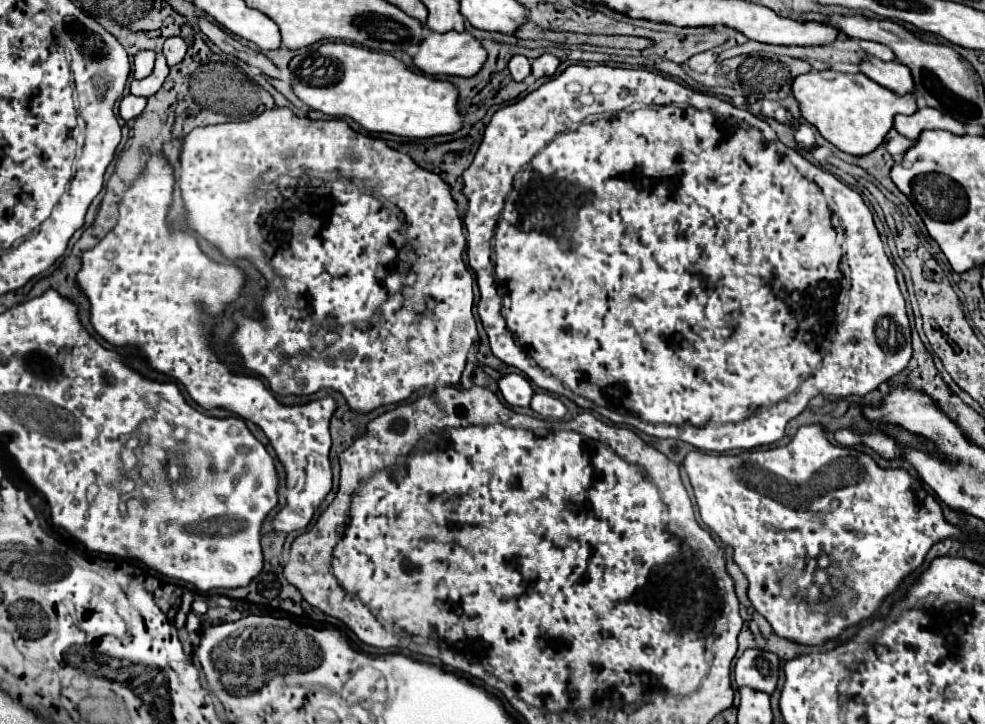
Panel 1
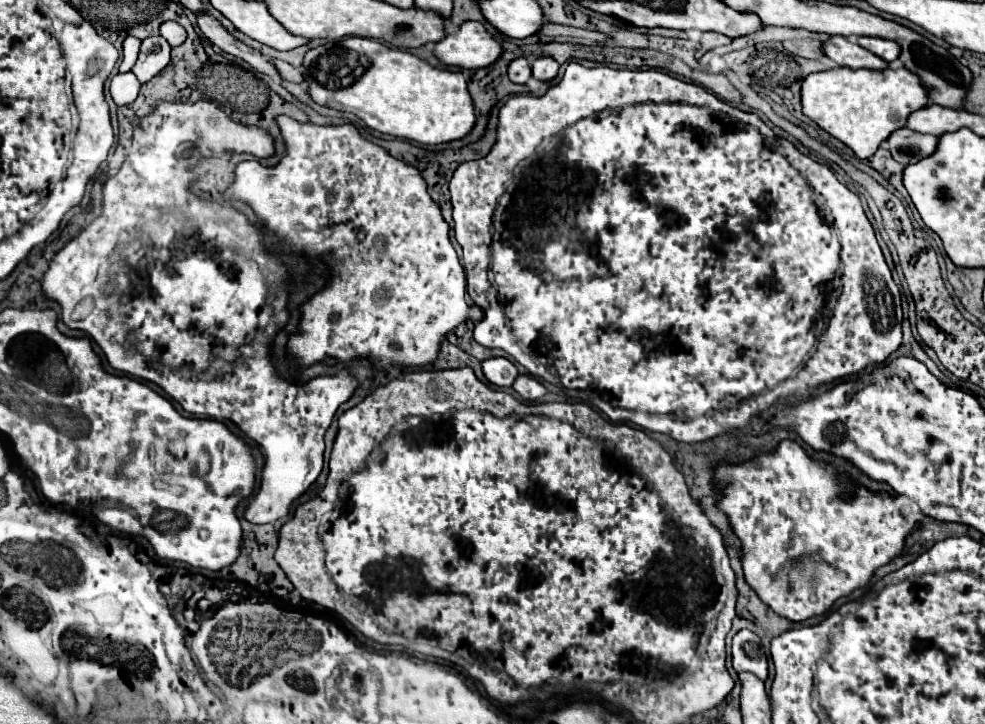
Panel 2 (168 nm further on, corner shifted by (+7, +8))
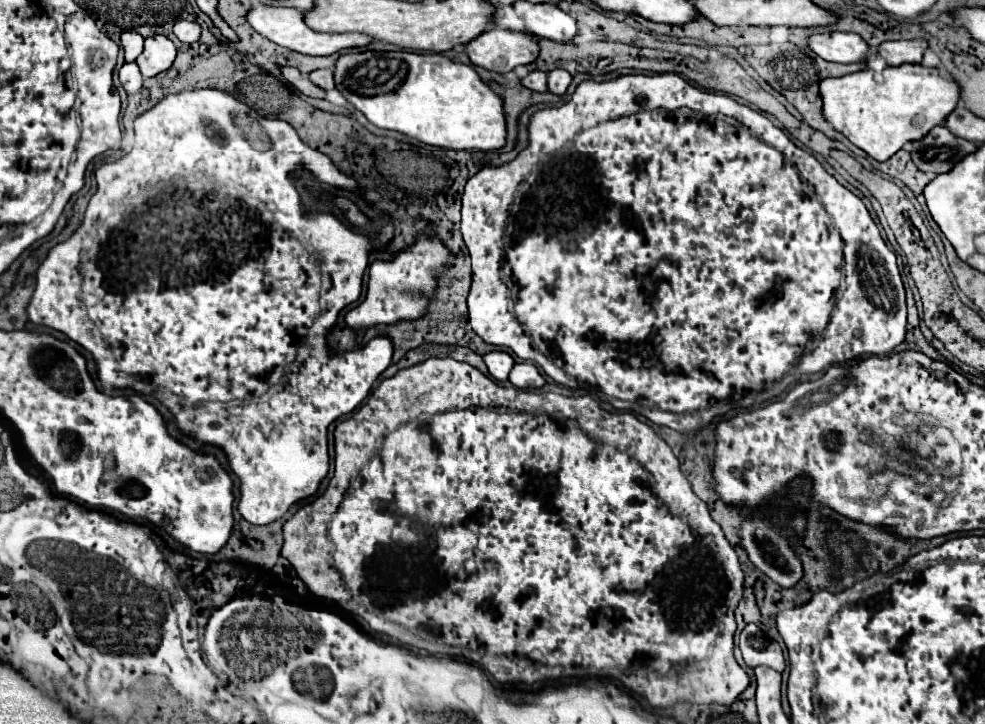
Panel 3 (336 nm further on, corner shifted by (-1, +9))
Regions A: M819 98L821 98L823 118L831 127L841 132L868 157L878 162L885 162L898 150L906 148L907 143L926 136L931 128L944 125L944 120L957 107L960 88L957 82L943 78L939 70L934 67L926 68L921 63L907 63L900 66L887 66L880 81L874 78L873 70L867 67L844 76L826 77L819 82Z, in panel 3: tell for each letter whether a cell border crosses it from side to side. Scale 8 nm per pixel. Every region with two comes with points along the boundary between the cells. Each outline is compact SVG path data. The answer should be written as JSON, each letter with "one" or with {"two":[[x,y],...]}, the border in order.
{"A":"one"}

